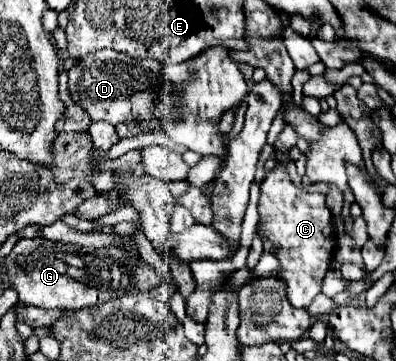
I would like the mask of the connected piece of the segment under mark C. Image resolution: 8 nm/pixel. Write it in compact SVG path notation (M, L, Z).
M281 156L279 168L269 172L261 184L259 228L261 236L265 236L277 250L275 258L279 260L281 270L275 278L285 282L289 304L293 308L307 308L321 292L321 282L333 262L337 236L331 226L333 216L325 204L325 194L309 194L303 188L297 188L287 174L287 162L289 158Z

